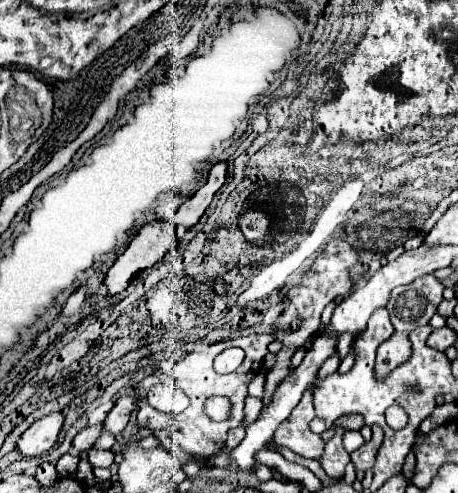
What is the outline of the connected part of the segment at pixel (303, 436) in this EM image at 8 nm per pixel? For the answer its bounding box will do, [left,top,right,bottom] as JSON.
[275,387,325,459]

